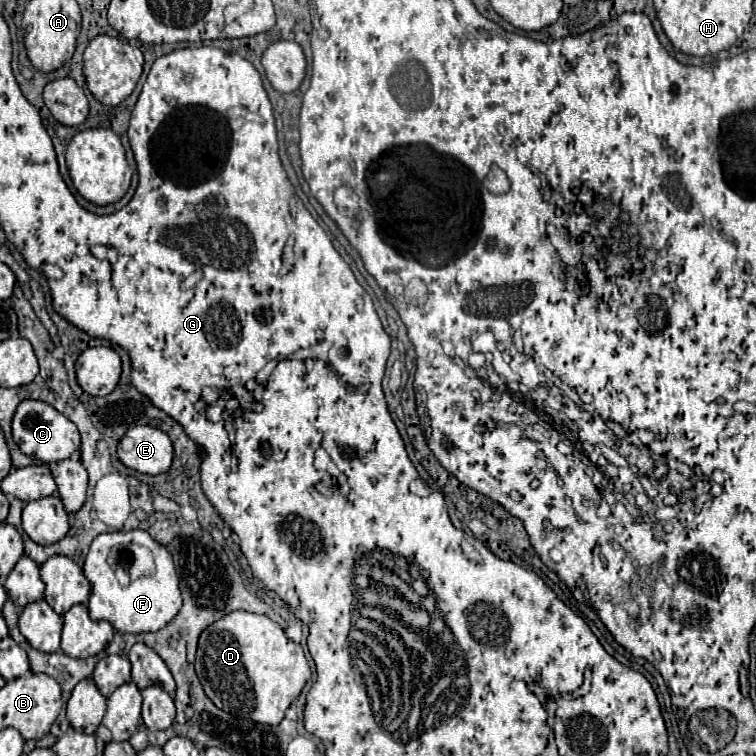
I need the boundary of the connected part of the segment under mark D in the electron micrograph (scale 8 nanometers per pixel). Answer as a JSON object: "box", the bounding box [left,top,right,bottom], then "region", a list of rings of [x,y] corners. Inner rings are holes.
{"box":[194,611,312,725],"region":[[[232,611],[202,631],[194,669],[206,695],[218,709],[224,709],[234,717],[252,719],[264,725],[278,725],[284,719],[284,711],[300,695],[302,687],[312,677],[312,669],[304,657],[302,647],[288,639],[282,627],[270,617],[248,611]]]}

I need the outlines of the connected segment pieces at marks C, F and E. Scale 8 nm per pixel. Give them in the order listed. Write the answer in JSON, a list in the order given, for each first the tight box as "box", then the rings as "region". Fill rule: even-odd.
[{"box":[12,399,80,463],"region":[[[24,399],[18,405],[12,417],[12,437],[24,455],[34,457],[42,463],[58,463],[62,459],[68,459],[80,447],[80,433],[76,425],[60,411],[56,411],[50,403],[38,399]]]},{"box":[82,529,182,633],"region":[[[142,529],[100,533],[92,541],[90,551],[88,551],[86,559],[84,559],[84,567],[82,569],[84,569],[86,579],[92,585],[90,603],[88,603],[90,619],[92,621],[108,621],[120,633],[158,631],[168,621],[172,621],[172,617],[178,613],[178,609],[182,605],[182,597],[180,597],[180,589],[178,589],[178,577],[176,577],[176,569],[172,565],[172,557],[170,557],[168,549],[164,549],[160,543],[152,541],[152,537],[146,531],[142,531]],[[126,541],[138,543],[138,545],[146,545],[152,551],[156,573],[150,575],[150,577],[140,577],[134,583],[130,583],[128,587],[122,587],[118,583],[118,579],[114,577],[112,567],[108,565],[108,551],[116,543],[126,543]]]},{"box":[118,427,172,475],"region":[[[132,427],[118,443],[118,459],[126,467],[148,475],[168,471],[172,453],[170,437],[154,427]]]}]

